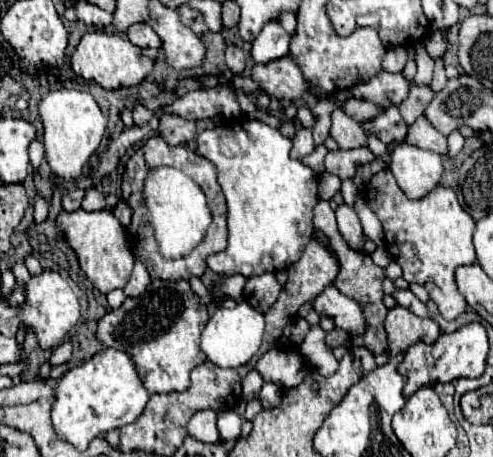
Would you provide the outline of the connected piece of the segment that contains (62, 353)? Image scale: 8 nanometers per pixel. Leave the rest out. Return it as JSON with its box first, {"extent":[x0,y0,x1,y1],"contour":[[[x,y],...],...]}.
{"extent":[50,341,72,367],"contour":[[[64,341],[60,347],[56,347],[54,351],[52,351],[52,355],[50,355],[50,365],[54,367],[54,365],[62,365],[62,363],[66,363],[68,359],[70,359],[70,353],[72,353],[72,345],[70,345],[70,341]]]}

